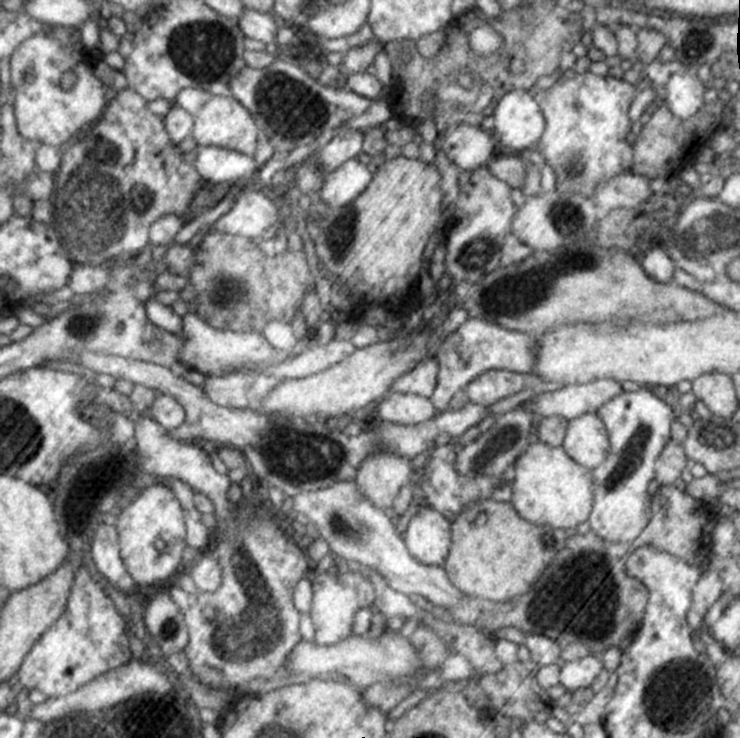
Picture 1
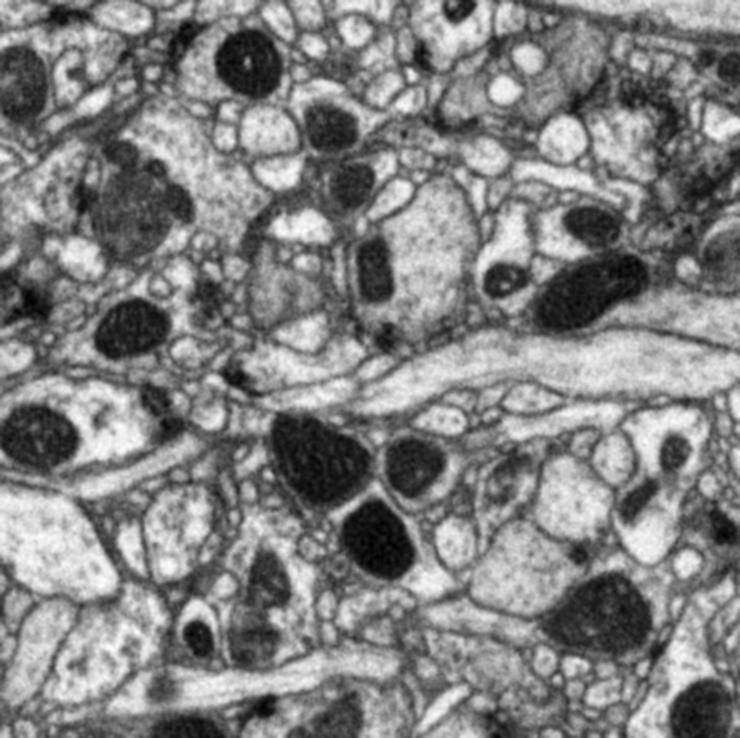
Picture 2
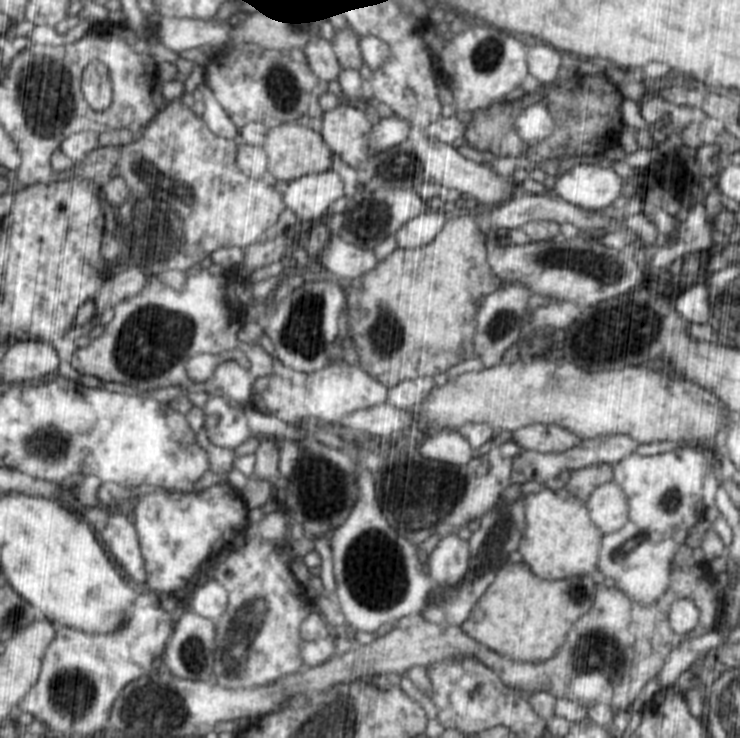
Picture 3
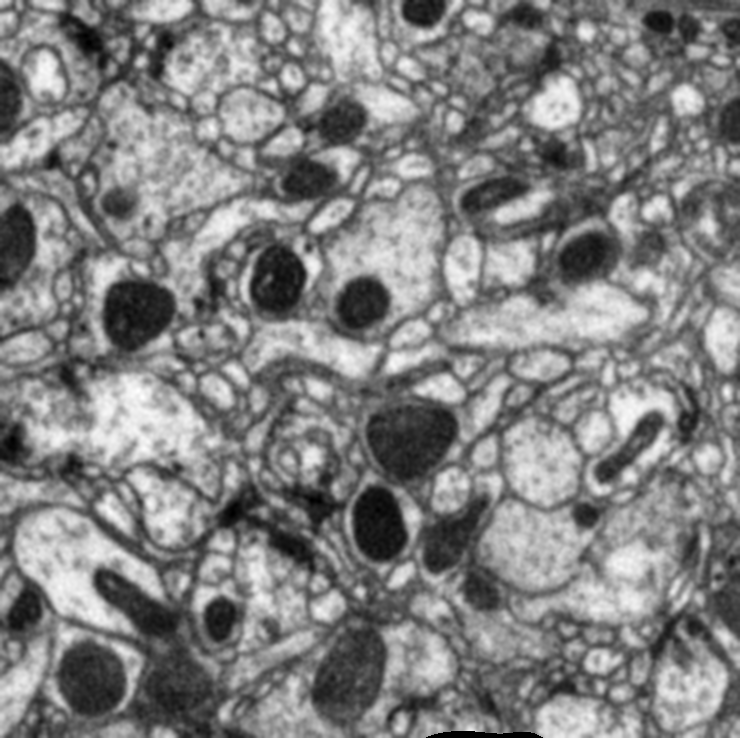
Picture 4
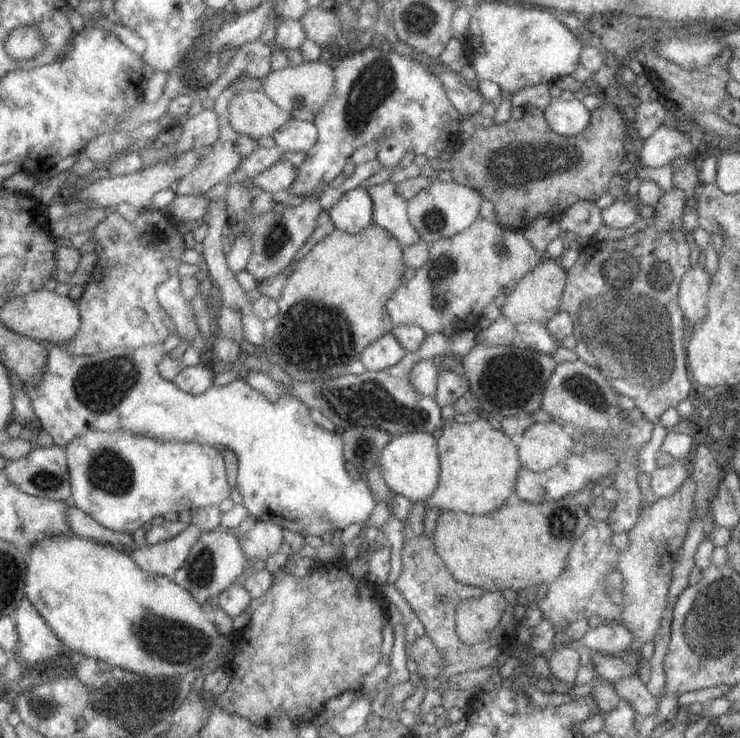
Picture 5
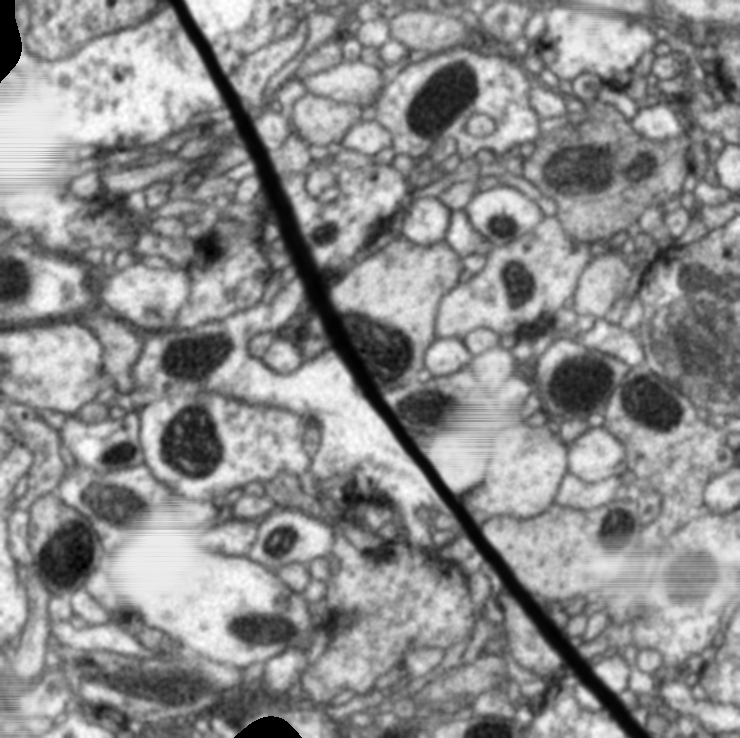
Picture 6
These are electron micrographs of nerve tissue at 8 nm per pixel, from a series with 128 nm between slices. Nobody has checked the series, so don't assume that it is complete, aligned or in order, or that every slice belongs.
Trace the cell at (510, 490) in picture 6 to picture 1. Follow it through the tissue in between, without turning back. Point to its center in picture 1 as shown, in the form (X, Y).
(549, 489)

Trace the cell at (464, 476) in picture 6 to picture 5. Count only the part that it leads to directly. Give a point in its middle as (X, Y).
(411, 463)

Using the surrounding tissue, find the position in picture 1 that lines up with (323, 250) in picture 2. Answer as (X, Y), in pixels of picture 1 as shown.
(285, 240)

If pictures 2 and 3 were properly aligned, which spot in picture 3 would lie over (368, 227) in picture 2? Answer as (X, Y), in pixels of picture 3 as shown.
(386, 256)

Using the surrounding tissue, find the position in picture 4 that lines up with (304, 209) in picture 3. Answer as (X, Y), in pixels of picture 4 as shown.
(263, 169)

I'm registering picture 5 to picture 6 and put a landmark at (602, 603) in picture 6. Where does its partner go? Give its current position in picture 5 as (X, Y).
(556, 592)

